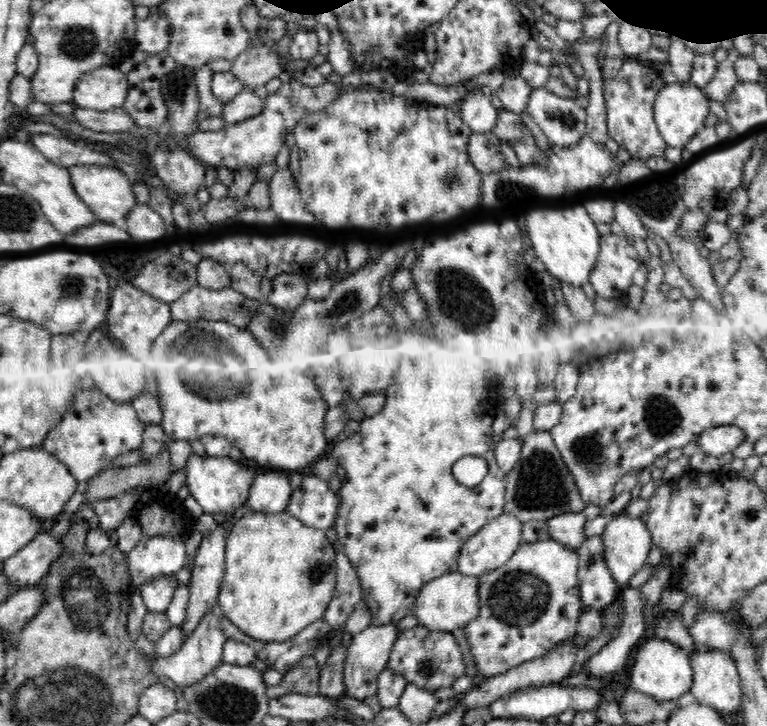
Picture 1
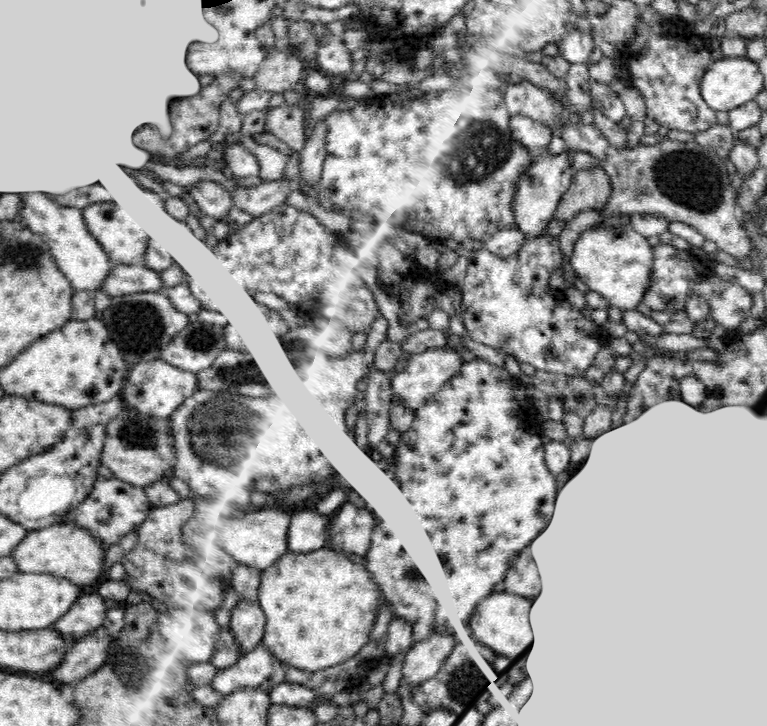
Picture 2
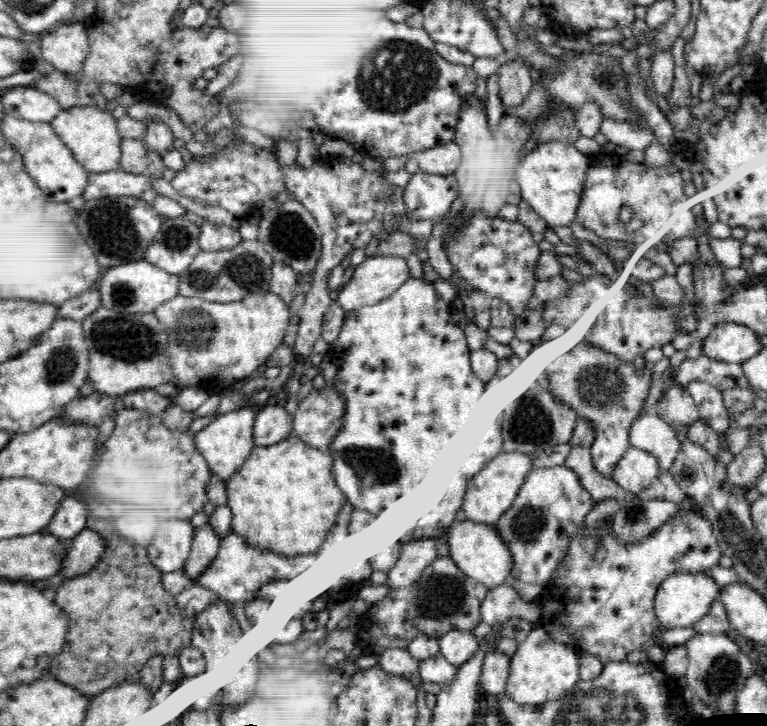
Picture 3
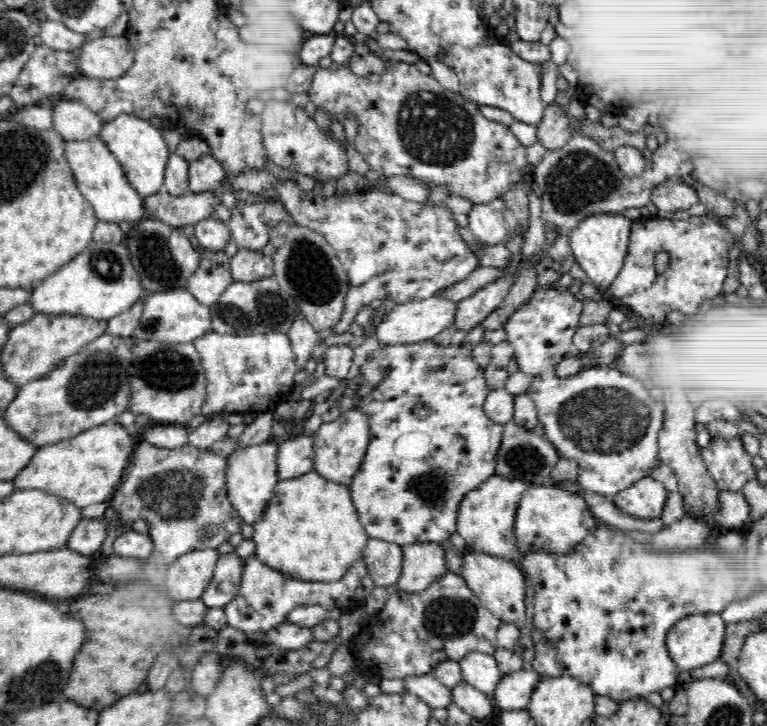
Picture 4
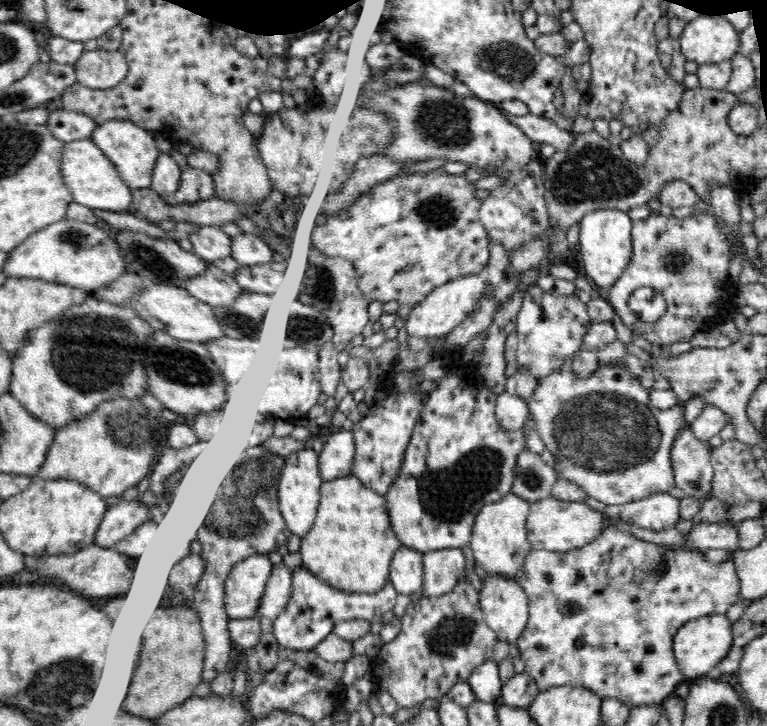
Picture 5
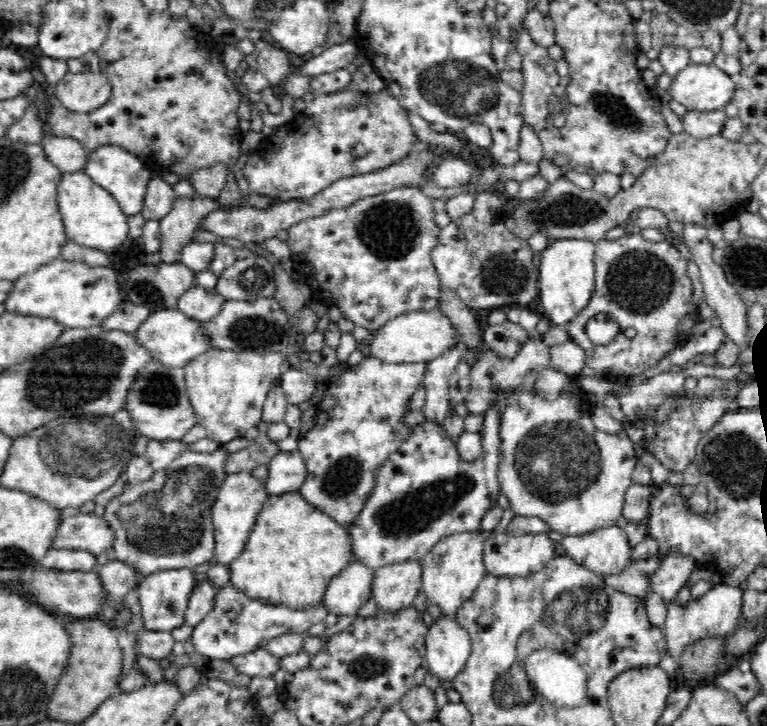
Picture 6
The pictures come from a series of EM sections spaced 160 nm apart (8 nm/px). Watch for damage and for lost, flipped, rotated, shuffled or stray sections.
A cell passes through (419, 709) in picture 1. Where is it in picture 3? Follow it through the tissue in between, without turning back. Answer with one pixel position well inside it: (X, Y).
(459, 648)

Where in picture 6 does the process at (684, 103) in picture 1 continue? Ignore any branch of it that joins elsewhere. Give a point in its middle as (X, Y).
(701, 88)

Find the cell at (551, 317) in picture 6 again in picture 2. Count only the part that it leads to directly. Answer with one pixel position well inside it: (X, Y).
(618, 265)

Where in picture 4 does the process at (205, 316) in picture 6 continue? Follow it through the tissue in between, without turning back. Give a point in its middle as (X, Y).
(216, 275)

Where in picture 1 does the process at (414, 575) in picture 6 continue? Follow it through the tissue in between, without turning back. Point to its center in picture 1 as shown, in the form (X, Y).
(370, 655)

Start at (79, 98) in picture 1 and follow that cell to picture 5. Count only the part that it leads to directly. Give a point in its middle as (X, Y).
(101, 71)

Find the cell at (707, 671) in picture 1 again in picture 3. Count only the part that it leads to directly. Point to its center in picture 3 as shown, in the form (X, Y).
(750, 612)

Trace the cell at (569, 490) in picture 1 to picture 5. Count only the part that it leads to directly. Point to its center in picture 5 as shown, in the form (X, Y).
(534, 479)

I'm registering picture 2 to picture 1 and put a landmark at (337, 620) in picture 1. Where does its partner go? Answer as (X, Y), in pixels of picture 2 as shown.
(372, 645)

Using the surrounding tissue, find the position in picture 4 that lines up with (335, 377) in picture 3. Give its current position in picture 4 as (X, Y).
(344, 412)

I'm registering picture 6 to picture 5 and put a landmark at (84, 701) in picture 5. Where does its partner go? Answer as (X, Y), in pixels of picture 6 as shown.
(20, 710)

